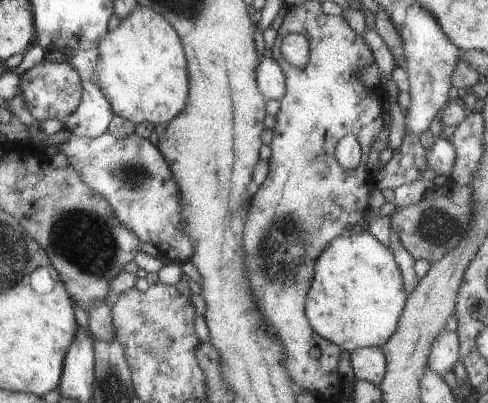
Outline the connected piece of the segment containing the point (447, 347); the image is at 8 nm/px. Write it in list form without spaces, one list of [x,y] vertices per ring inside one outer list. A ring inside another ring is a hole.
[[[451,329],[439,331],[439,337],[433,342],[429,357],[428,366],[431,371],[439,373],[444,377],[453,370],[453,365],[459,359],[459,335]]]

